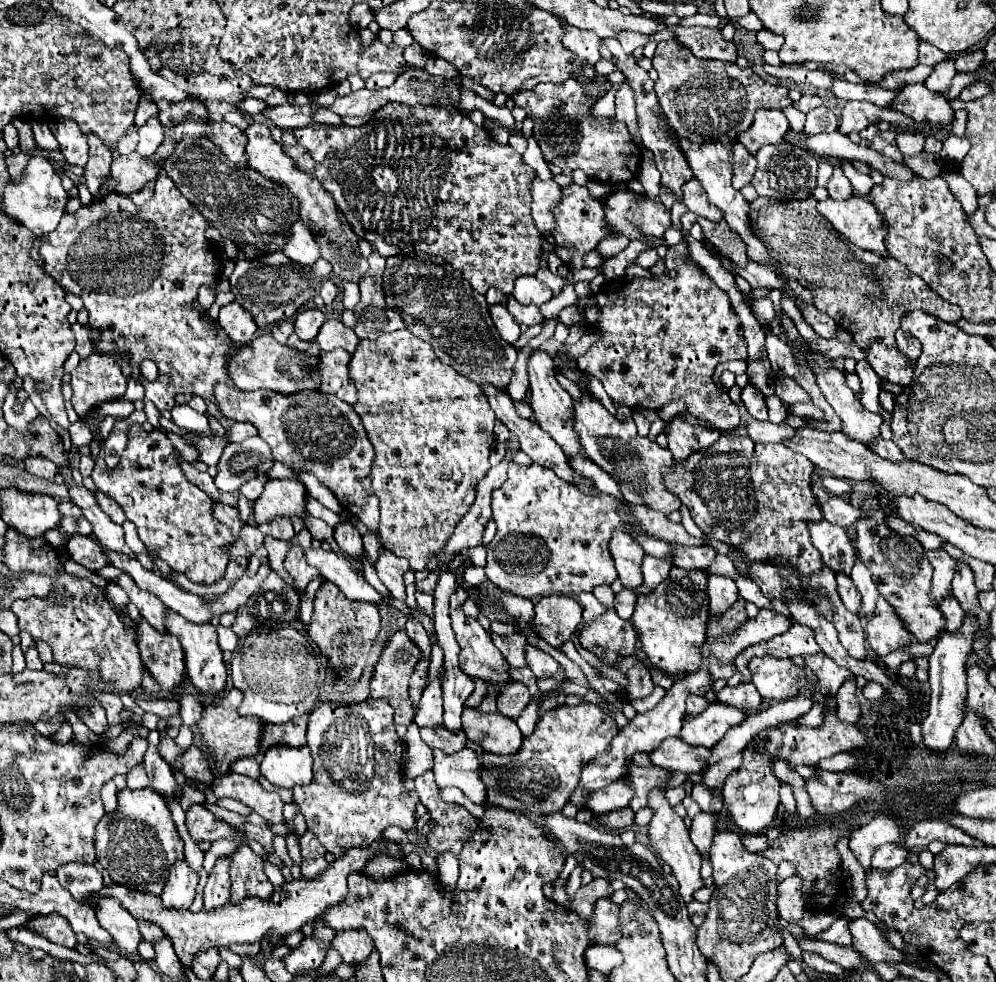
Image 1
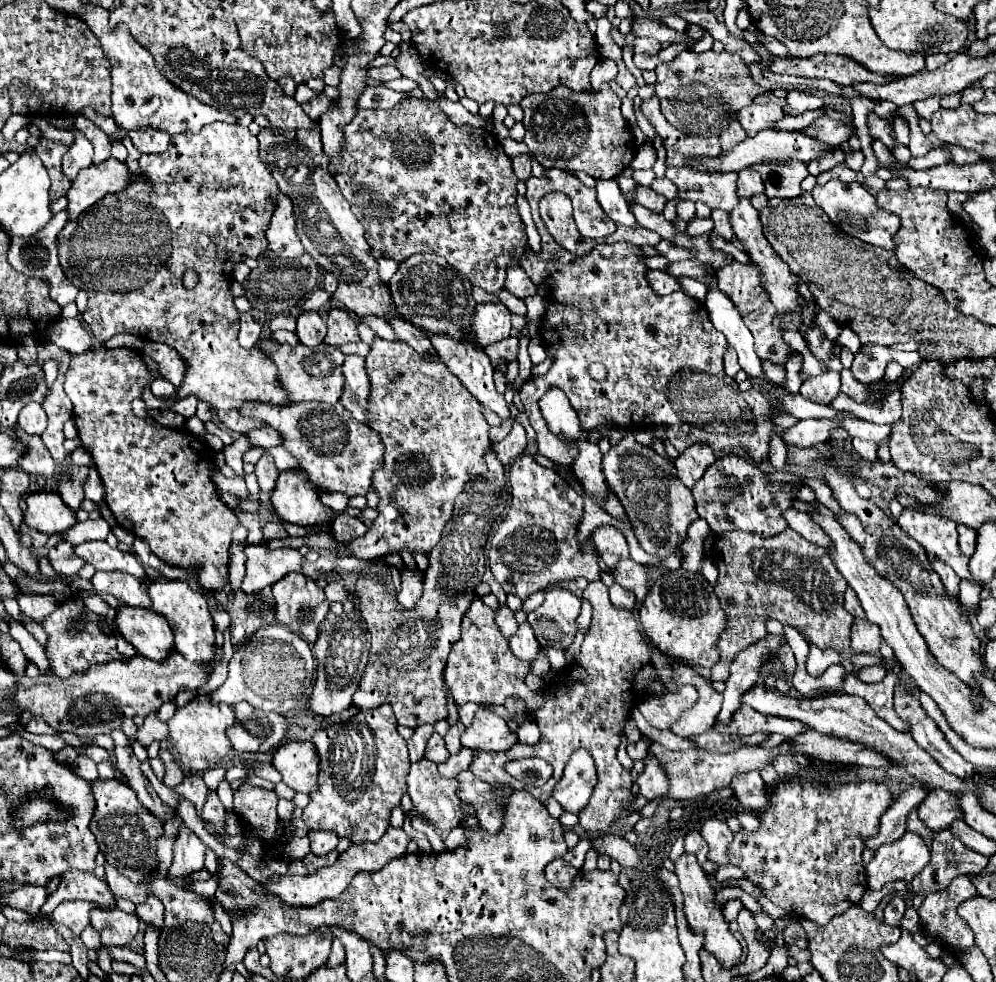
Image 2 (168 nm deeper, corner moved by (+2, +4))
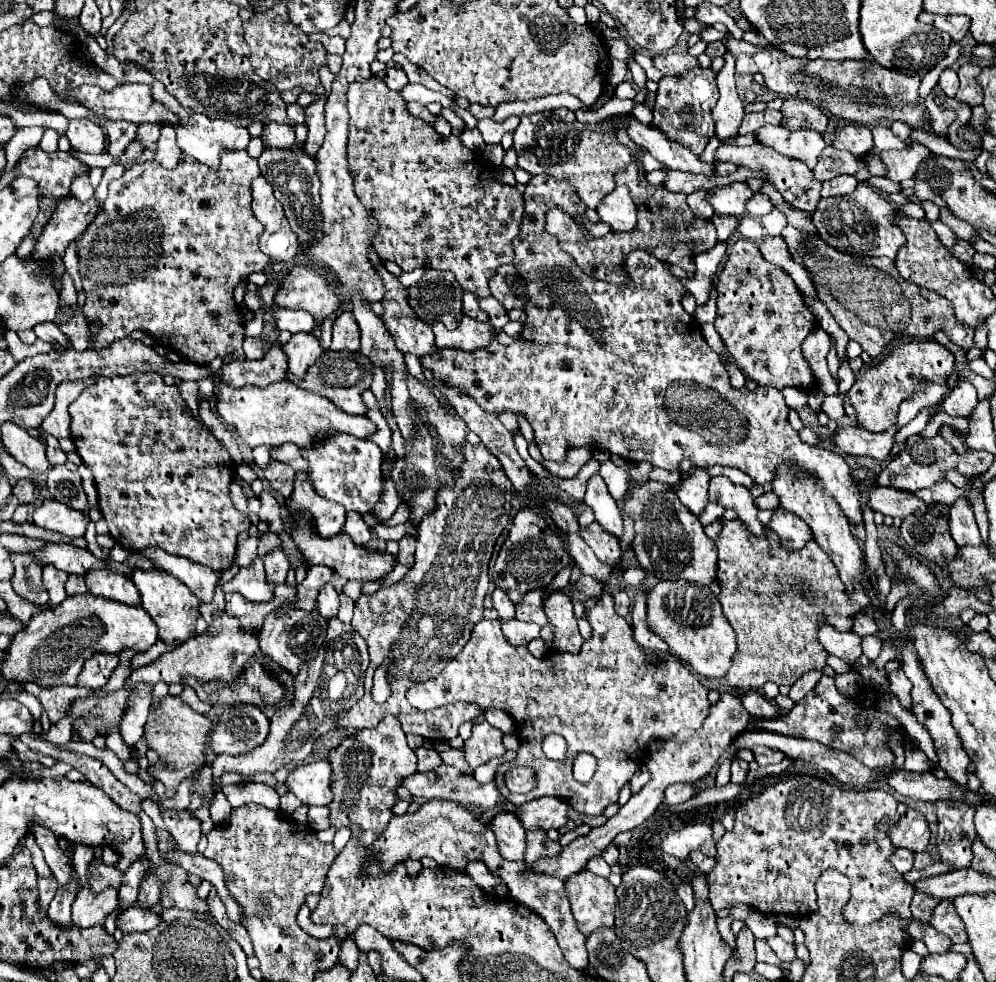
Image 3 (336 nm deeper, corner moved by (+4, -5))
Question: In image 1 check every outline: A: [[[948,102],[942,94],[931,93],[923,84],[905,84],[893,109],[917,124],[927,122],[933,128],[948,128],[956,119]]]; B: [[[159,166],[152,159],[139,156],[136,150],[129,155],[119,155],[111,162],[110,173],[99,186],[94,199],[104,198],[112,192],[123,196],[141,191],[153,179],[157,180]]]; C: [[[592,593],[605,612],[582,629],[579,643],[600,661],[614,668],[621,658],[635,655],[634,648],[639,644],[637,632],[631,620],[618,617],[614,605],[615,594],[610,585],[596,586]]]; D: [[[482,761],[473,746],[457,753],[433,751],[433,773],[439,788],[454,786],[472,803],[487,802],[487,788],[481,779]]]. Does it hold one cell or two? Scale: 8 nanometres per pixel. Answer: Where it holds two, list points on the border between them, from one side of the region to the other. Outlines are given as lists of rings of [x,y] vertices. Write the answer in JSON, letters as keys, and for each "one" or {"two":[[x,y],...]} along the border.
{"A":"one","B":"one","C":"one","D":"one"}

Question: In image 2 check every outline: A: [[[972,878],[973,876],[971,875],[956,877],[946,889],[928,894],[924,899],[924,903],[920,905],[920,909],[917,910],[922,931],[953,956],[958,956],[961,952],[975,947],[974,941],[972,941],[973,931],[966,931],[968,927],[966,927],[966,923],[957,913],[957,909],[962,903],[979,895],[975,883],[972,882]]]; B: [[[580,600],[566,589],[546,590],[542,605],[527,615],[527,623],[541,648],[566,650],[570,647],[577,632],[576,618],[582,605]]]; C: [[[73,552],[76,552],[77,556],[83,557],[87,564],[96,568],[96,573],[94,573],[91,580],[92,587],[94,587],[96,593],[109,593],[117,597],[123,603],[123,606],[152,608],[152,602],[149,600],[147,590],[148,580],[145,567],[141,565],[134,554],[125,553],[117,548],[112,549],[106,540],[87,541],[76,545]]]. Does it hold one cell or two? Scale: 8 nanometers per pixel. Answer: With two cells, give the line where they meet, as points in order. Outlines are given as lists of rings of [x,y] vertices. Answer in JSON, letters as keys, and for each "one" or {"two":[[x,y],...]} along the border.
{"A":"one","B":"one","C":{"two":[[96,571],[124,570],[146,583]]}}

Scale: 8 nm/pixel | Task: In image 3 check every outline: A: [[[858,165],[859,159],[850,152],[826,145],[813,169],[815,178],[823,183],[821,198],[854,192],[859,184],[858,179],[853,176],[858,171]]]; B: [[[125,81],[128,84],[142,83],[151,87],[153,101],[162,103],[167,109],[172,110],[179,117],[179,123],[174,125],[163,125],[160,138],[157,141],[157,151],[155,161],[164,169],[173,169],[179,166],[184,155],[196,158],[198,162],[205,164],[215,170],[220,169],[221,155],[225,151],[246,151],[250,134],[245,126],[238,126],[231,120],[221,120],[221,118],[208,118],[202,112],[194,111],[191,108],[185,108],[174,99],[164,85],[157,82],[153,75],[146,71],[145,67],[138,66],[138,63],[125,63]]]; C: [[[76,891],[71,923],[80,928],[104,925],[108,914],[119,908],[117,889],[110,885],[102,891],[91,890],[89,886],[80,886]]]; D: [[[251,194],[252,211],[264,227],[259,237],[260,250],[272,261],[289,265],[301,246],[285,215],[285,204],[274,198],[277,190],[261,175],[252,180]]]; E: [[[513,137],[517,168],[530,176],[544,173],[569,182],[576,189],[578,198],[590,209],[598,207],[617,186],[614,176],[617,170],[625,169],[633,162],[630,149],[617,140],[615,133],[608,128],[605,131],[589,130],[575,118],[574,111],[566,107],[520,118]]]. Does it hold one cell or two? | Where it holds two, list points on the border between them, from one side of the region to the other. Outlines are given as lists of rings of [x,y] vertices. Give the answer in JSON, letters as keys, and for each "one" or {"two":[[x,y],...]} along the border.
{"A":{"two":[[852,175],[835,175],[822,182]]},"B":{"two":[[174,125],[177,145],[185,154]]},"C":"one","D":"one","E":"one"}

